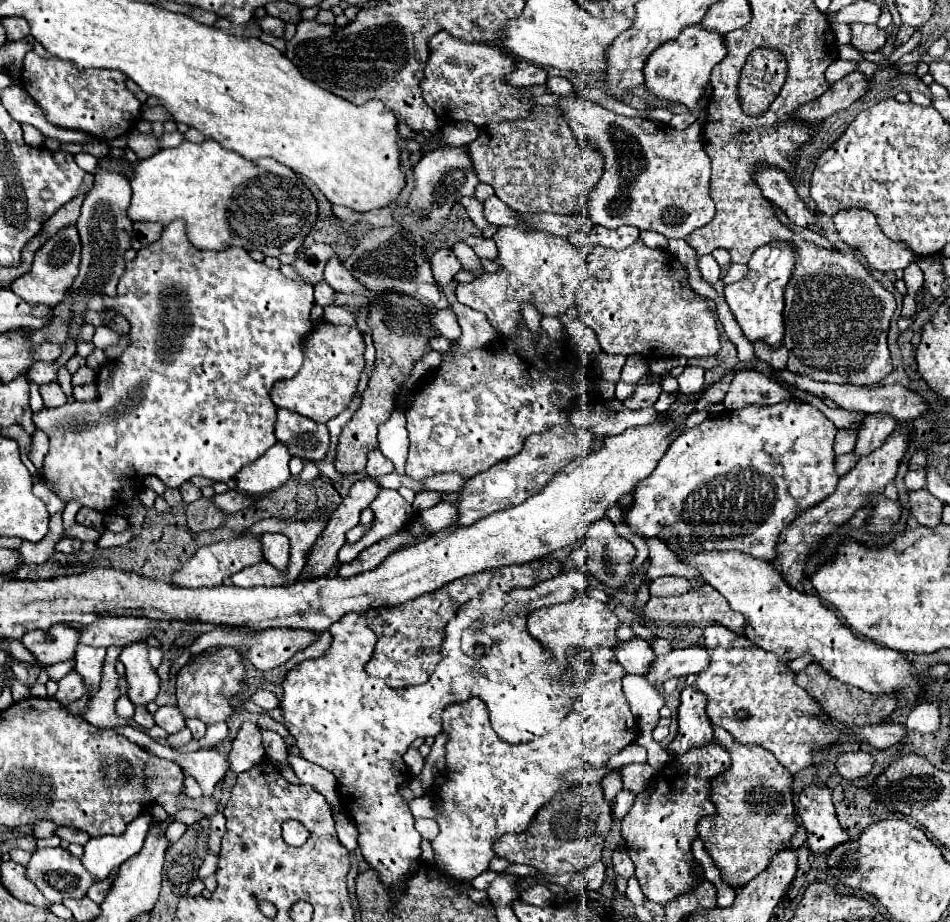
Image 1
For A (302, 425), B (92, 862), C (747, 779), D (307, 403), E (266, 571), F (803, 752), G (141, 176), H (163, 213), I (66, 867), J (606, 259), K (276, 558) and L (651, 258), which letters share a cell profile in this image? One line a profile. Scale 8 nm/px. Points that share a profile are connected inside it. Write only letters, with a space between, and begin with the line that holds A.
A
B
C
D
E
F
G H
I
J L
K

